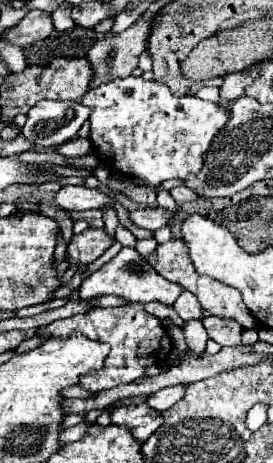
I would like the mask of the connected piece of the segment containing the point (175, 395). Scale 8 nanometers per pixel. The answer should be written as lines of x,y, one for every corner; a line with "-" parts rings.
177,385
177,387
161,389
161,391
157,391
157,393
153,393
153,395
147,397
147,405
153,407
155,411
165,411
165,409
173,407
173,405
181,399
183,391
185,391
185,385

